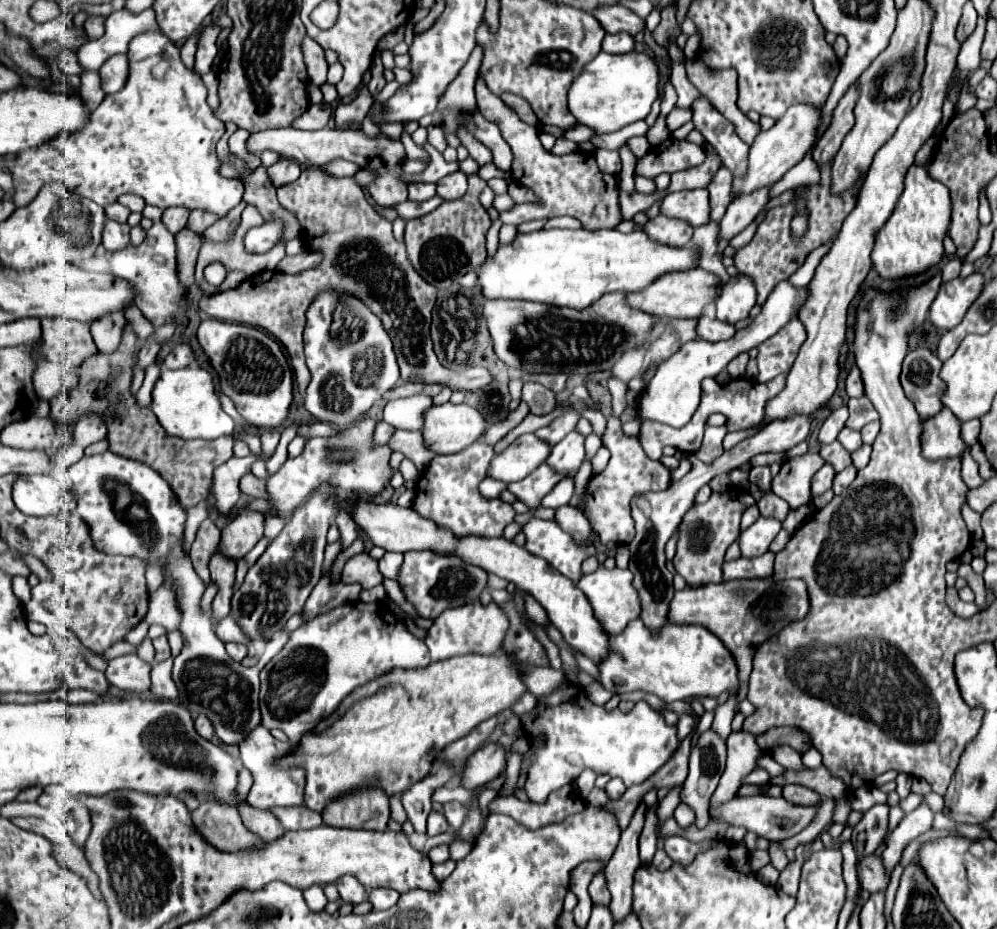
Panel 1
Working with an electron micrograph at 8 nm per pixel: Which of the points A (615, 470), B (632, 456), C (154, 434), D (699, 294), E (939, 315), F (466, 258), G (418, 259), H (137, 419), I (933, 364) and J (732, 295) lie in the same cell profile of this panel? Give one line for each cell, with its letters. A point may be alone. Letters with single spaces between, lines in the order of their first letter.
A B
C H
D
E
F G
I
J

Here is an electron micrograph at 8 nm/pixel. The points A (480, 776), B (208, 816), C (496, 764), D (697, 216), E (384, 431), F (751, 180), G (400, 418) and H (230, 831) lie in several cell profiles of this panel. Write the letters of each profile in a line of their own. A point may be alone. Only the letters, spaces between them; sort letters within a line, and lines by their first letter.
A C
B H
D
E
F
G

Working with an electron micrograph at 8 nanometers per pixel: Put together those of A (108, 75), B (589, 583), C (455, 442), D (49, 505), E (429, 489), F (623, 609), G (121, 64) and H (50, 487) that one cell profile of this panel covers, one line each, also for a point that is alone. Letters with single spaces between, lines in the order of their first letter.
A G
B F
C
D H
E

